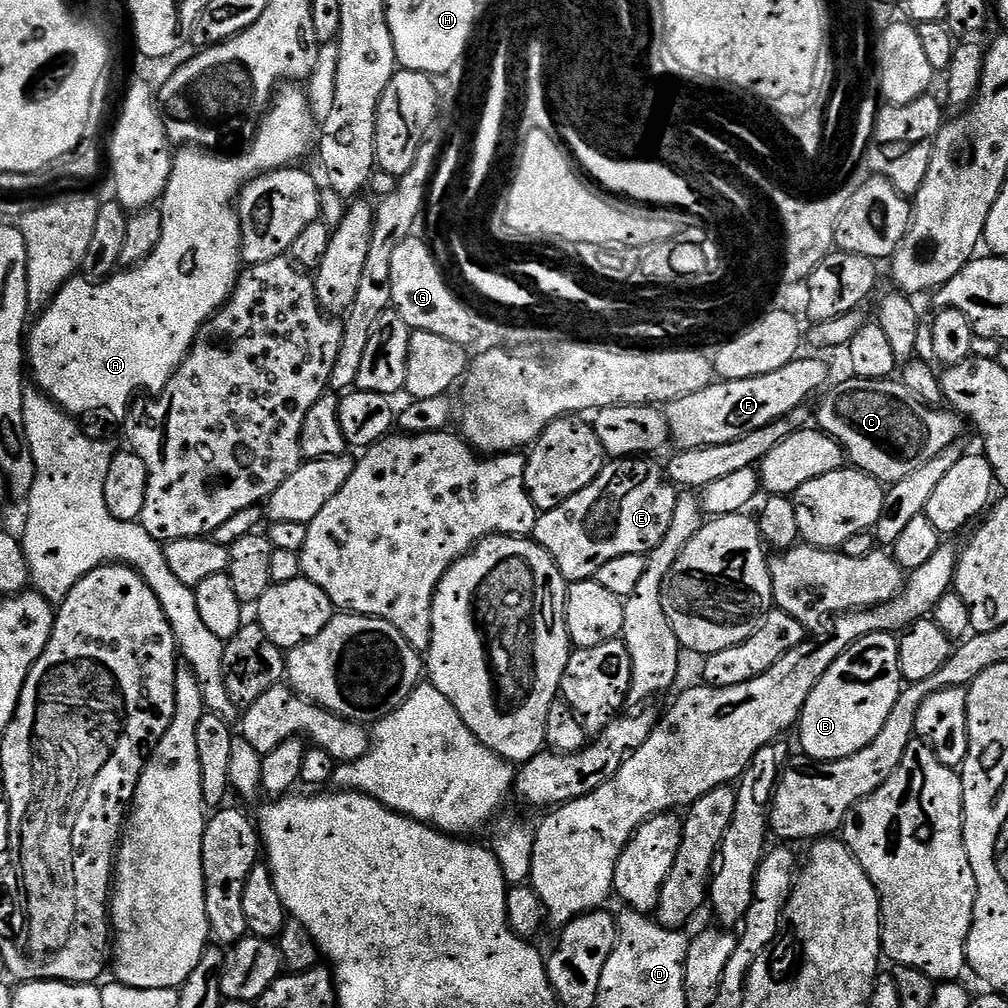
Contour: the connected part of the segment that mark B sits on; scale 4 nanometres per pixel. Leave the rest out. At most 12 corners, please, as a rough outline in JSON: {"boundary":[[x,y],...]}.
{"boundary":[[866,634],[800,712],[809,761],[878,738],[902,691],[900,641]]}

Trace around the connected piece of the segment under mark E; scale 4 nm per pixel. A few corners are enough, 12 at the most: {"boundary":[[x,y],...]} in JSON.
{"boundary":[[616,458],[536,518],[564,579],[644,556],[677,485],[652,458]]}

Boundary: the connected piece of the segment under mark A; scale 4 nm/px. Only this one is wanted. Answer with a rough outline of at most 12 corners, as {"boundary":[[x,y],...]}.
{"boundary":[[275,93],[245,156],[188,146],[142,263],[68,280],[26,364],[73,418],[160,393],[242,271],[240,189],[313,143]]}

